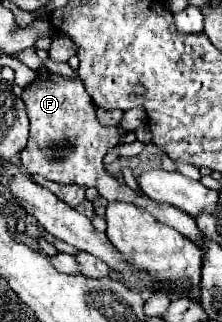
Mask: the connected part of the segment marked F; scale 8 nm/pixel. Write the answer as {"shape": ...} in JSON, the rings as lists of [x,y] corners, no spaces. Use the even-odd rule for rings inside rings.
{"shape":[[[41,73],[33,83],[29,83],[23,89],[21,95],[27,115],[29,115],[29,143],[21,151],[21,163],[29,175],[43,175],[49,181],[55,183],[75,183],[83,187],[95,187],[99,195],[107,201],[127,201],[133,203],[145,211],[149,211],[157,221],[177,229],[181,235],[189,237],[193,243],[197,243],[201,249],[203,235],[197,229],[195,219],[191,219],[187,213],[149,199],[147,195],[129,189],[127,185],[117,183],[117,179],[105,171],[103,157],[111,147],[115,147],[121,139],[117,127],[103,127],[95,117],[95,105],[91,97],[87,95],[83,83],[75,75],[75,79],[67,79],[63,75],[55,73]]]}

